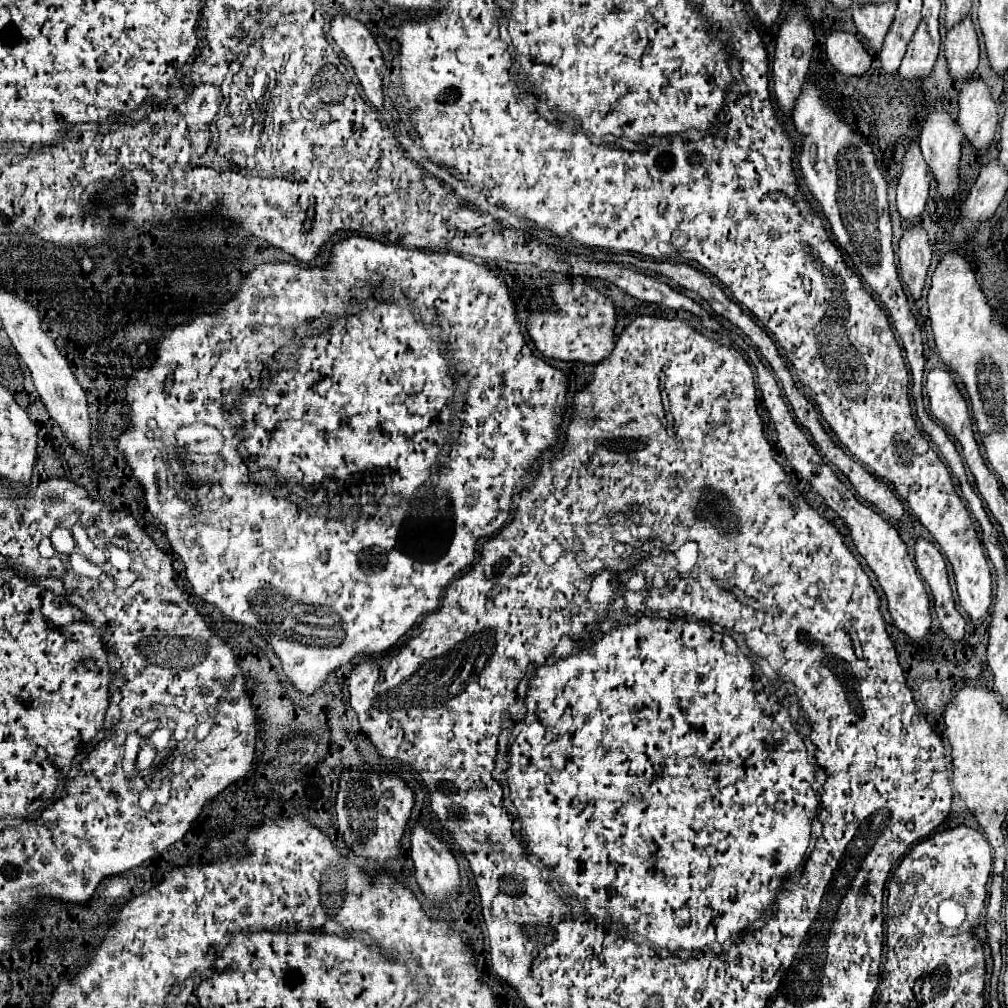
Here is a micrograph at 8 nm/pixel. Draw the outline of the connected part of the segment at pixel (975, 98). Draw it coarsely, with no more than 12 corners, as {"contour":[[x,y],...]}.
{"contour":[[980,77],[960,89],[958,125],[980,155],[988,153],[998,111]]}

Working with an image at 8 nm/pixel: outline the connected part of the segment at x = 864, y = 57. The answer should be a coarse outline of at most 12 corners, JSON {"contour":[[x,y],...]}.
{"contour":[[834,31],[826,55],[836,71],[862,77],[872,63],[850,33]]}

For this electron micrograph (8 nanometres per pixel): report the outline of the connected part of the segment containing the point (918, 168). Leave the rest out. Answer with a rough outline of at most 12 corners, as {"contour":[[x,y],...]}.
{"contour":[[920,147],[904,155],[896,205],[906,223],[926,207],[930,175]]}

